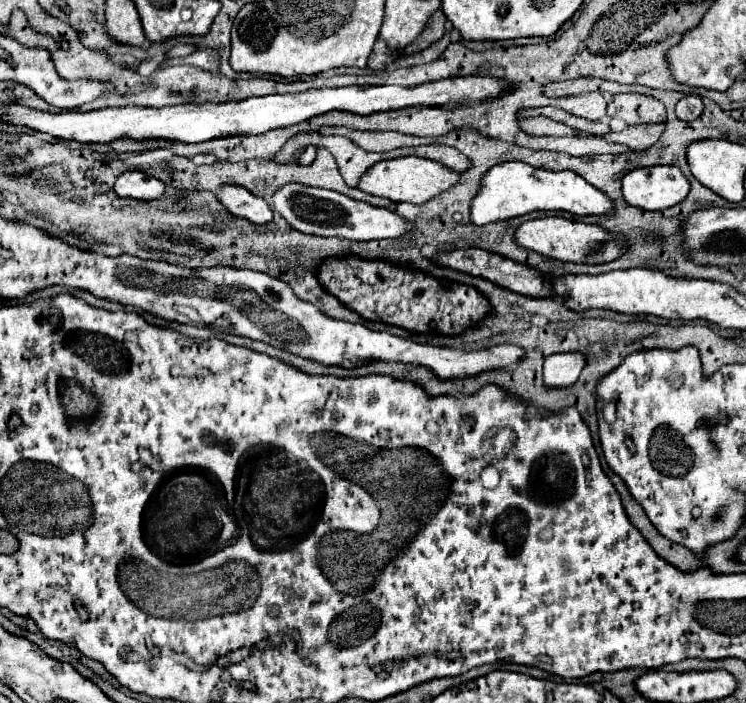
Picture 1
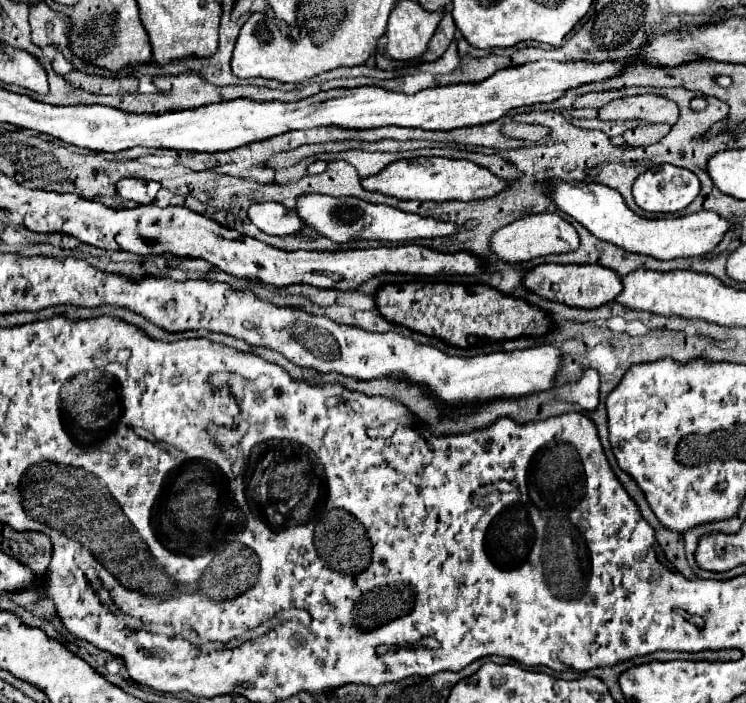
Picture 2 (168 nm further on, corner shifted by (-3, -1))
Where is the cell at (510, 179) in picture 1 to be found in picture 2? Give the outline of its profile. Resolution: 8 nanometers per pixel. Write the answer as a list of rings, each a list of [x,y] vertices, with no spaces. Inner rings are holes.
[[[546,180],[546,182],[540,182],[540,188],[558,210],[572,216],[576,222],[588,228],[596,238],[622,246],[628,252],[652,256],[658,260],[674,260],[674,258],[708,254],[710,250],[716,248],[716,244],[730,228],[730,224],[724,218],[708,210],[694,212],[680,218],[662,218],[662,220],[642,218],[626,206],[624,198],[614,188],[596,184],[596,182]]]

